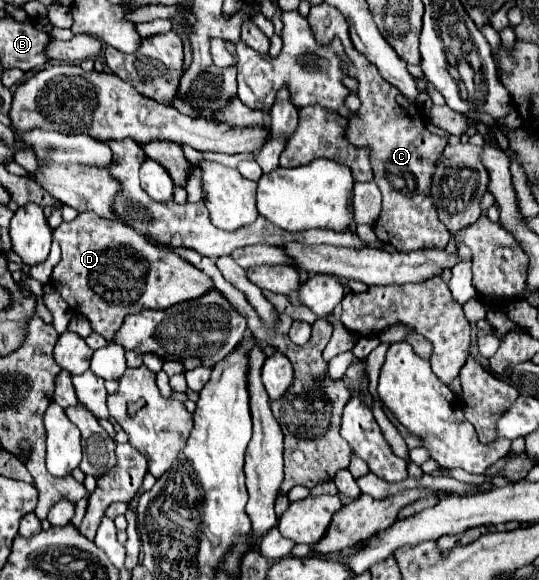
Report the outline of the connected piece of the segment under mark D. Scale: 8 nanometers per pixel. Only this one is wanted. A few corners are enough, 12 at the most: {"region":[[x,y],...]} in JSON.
{"region":[[84,212],[52,286],[92,330],[214,290],[196,266]]}

